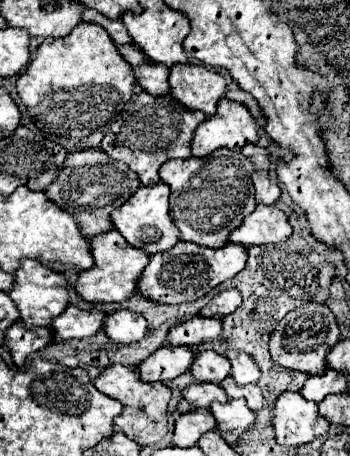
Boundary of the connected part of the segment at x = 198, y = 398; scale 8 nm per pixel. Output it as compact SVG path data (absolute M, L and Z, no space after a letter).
M212 382L190 384L188 388L182 390L182 394L196 408L210 408L212 402L228 402L230 400L226 396L226 392L222 390L222 386L220 384L212 384Z

